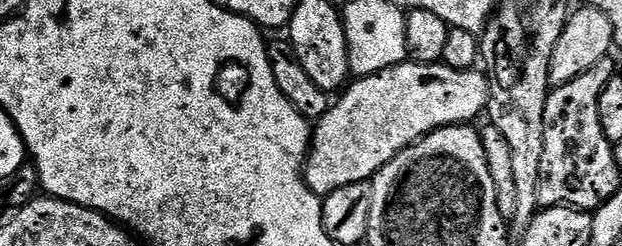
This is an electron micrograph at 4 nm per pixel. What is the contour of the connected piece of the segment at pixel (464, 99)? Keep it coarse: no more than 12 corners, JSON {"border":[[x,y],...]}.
{"border":[[406,60],[312,127],[305,183],[370,181],[489,105],[477,68]]}

